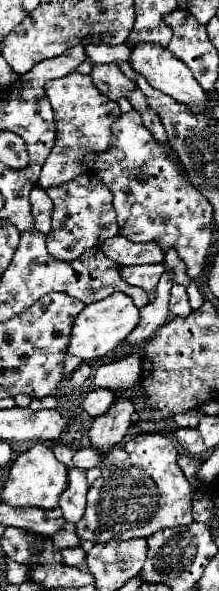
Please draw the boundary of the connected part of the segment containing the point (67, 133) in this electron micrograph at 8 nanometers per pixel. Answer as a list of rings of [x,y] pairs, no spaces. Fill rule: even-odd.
[[[71,73],[67,77],[49,81],[45,93],[53,105],[57,137],[47,163],[43,165],[39,185],[49,189],[53,185],[63,185],[79,175],[85,175],[93,167],[93,159],[103,153],[111,143],[111,123],[121,115],[119,105],[97,91],[89,75]]]

